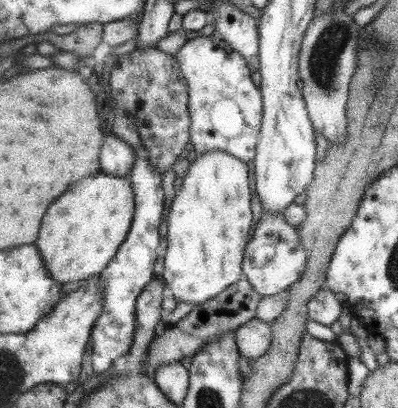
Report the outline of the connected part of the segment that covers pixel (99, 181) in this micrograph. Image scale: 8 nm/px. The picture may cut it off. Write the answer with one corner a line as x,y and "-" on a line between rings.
103,172
79,180
73,184
73,188
69,188
67,198
59,196
53,204
49,204
49,212
45,212
45,224
41,224
41,236
35,244
40,248
41,261
52,281
62,285
65,282
88,280
104,271
128,234
135,207
133,188
127,178
107,176

